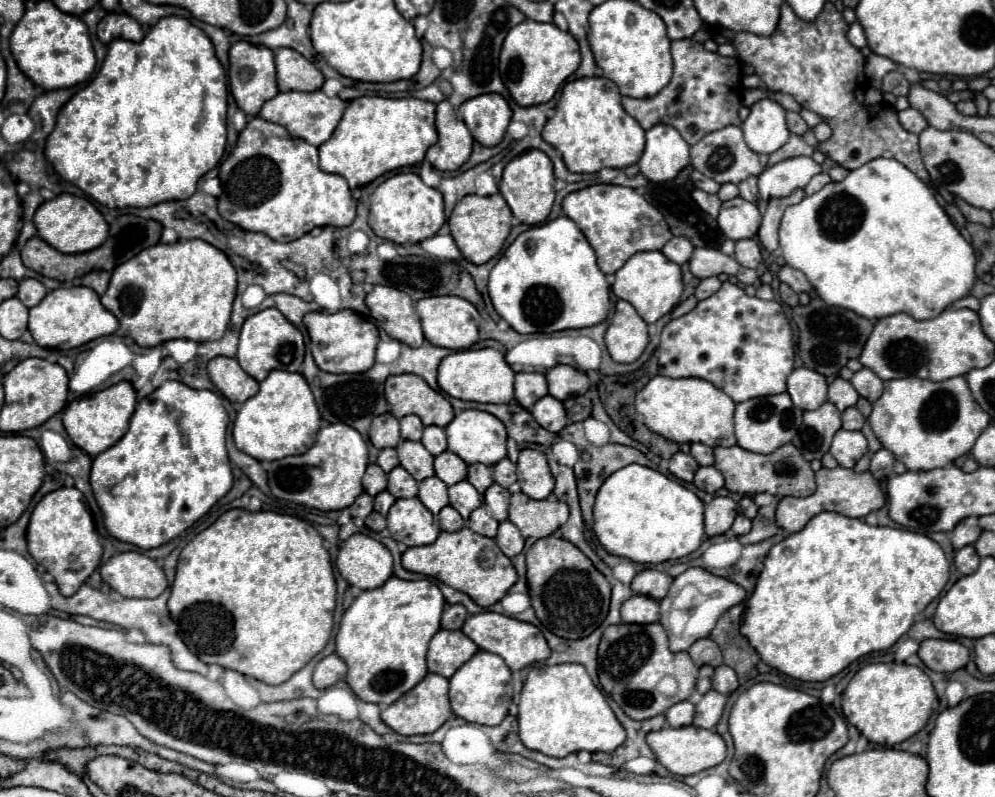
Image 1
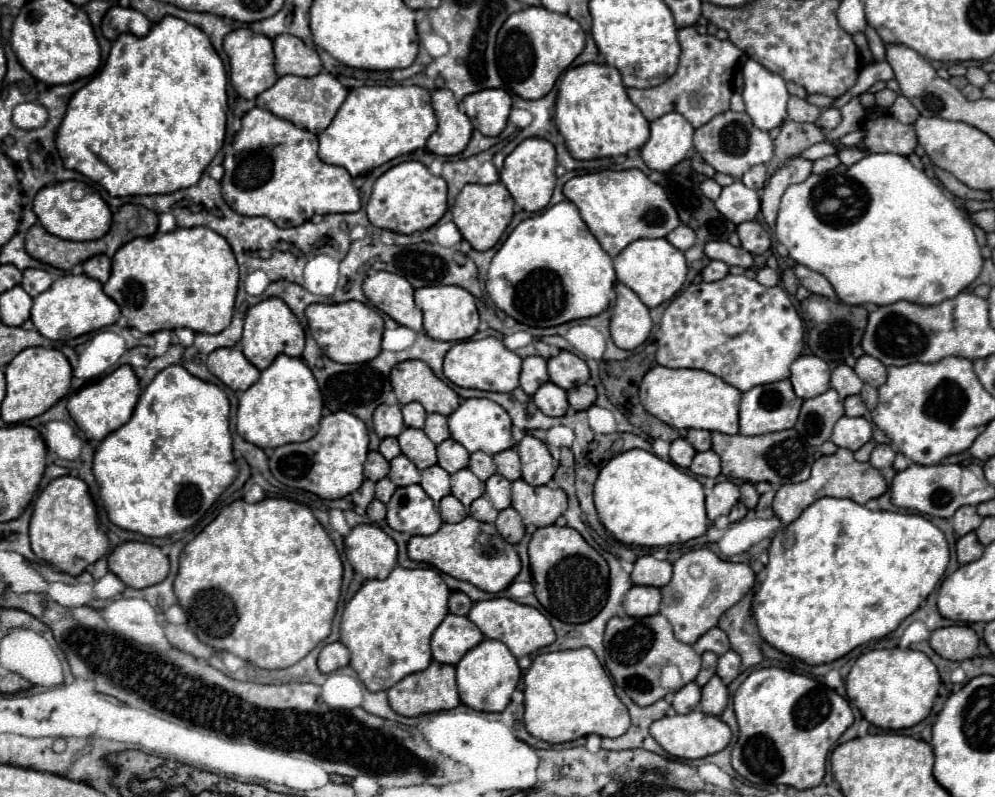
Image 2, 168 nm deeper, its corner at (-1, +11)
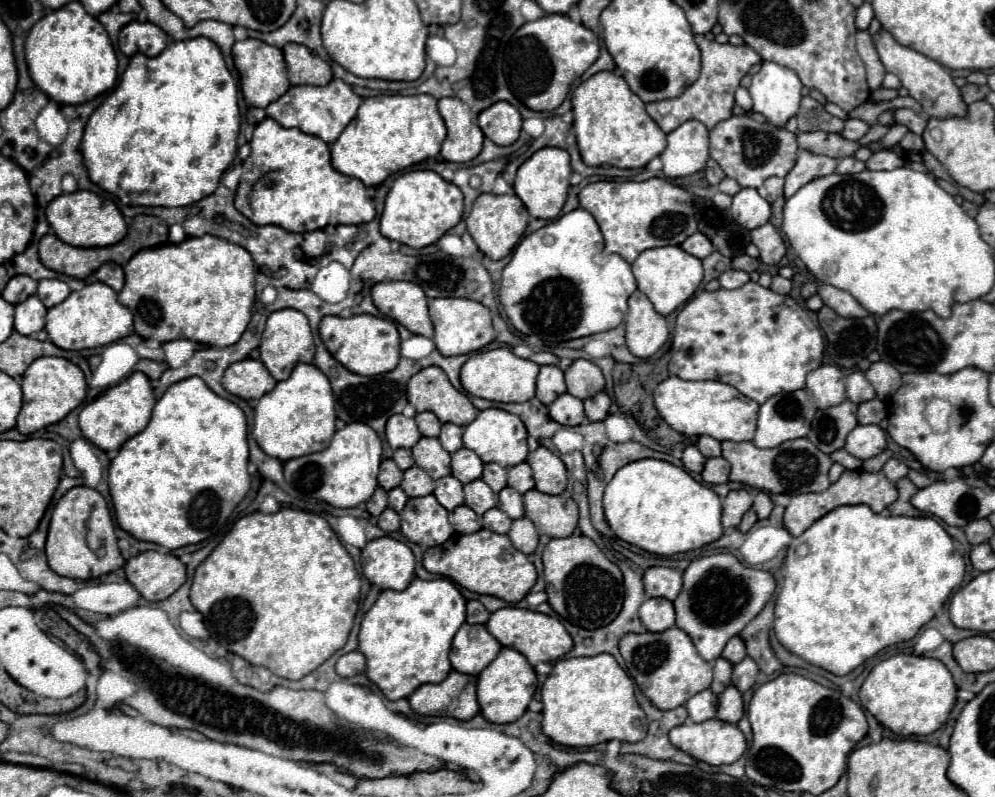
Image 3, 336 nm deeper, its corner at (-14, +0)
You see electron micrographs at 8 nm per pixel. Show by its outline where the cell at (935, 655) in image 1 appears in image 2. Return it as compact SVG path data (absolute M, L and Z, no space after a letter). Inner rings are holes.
M967 624L936 629L928 641L940 657L950 661L970 659L978 647L978 635Z

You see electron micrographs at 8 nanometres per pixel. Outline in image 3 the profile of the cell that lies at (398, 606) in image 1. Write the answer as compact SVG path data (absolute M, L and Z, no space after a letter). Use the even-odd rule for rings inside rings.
M415 578L407 590L383 590L373 604L373 608L363 616L361 632L359 632L359 652L365 654L367 670L371 682L379 686L379 690L389 700L401 700L413 694L415 688L427 682L441 682L451 672L449 650L455 632L465 622L465 598L457 590L451 580L437 578L437 580L419 580Z

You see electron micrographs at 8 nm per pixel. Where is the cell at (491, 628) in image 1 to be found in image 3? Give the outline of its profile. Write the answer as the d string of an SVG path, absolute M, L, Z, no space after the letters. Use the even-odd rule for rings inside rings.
M507 606L493 612L487 622L487 630L499 640L501 646L509 646L521 652L529 660L531 666L537 666L539 662L555 662L557 658L565 656L573 648L573 640L569 632L557 618L541 614L541 612L525 610L525 608Z

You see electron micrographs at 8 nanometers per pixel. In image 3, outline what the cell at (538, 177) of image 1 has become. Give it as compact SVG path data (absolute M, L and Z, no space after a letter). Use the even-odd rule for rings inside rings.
M541 148L527 162L521 164L515 176L515 194L523 200L527 211L533 219L553 220L561 214L561 208L567 200L569 178L571 178L571 162L569 152L561 148Z

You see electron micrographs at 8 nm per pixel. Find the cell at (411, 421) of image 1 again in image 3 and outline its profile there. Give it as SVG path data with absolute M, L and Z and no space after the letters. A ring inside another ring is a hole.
M421 412L415 416L415 422L419 426L419 432L423 436L439 436L441 430L441 422L433 412Z

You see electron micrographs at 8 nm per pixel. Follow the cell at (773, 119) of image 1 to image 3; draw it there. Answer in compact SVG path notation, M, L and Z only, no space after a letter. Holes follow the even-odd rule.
M763 62L749 86L753 112L763 114L771 124L785 126L797 114L801 102L801 80L797 72L775 62Z

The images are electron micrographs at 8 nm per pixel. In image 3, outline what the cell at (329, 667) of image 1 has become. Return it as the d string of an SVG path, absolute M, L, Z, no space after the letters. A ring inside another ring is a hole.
M349 652L349 654L343 654L339 660L337 660L337 666L335 666L337 674L343 676L343 678L351 678L351 676L357 676L365 670L365 656L361 652Z

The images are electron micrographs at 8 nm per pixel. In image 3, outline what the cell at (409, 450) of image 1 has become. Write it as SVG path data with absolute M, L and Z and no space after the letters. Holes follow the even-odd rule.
M421 438L413 446L415 464L423 468L433 480L451 474L451 454L441 446L437 438Z

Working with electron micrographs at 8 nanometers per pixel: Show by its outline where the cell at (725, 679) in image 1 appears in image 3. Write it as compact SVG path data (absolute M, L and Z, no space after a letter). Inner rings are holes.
M745 658L743 662L735 664L733 666L733 684L735 688L739 688L739 692L745 692L749 690L753 684L755 684L755 676L759 672L759 666L753 658Z

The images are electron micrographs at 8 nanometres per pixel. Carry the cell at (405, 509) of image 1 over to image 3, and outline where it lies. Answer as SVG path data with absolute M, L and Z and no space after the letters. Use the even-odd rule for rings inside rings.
M433 494L423 498L409 498L405 510L400 514L400 532L409 542L419 546L439 546L453 534L447 516L449 512L437 502Z

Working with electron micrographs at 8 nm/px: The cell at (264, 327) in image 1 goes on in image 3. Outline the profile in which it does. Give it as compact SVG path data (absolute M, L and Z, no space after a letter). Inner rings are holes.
M293 308L273 312L267 320L259 352L261 352L261 362L271 372L271 376L275 380L287 380L299 362L311 362L315 356L315 342L307 316Z

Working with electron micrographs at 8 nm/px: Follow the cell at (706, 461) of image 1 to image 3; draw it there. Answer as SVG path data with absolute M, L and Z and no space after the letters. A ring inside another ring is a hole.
M699 436L697 448L701 450L701 454L703 454L705 458L721 456L721 442L715 440L715 438L711 438L711 436Z

